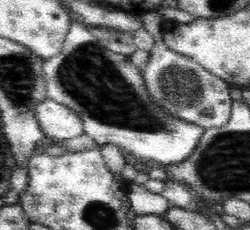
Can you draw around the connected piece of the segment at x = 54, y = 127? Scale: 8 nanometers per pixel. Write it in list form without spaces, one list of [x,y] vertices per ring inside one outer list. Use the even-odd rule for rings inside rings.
[[[54,100],[38,104],[36,119],[51,142],[62,143],[85,134],[80,115]]]

